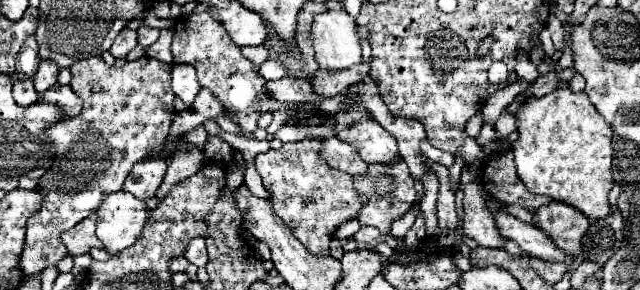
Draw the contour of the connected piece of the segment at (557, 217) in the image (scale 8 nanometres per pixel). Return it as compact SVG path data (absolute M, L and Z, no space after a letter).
M562 202L542 206L538 212L534 212L534 222L556 242L558 248L568 254L578 254L580 238L590 228L586 214L580 214L580 210Z

